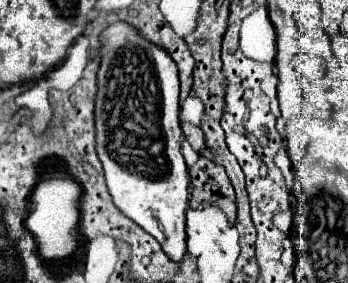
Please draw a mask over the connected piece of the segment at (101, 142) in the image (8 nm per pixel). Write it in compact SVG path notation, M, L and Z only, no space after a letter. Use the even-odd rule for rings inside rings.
M125 21L111 23L99 37L101 65L97 73L95 97L95 149L103 163L107 189L113 203L129 219L151 233L173 259L181 261L185 255L185 209L189 201L189 173L181 155L181 127L179 127L179 77L177 63L159 45L145 39L137 29Z

